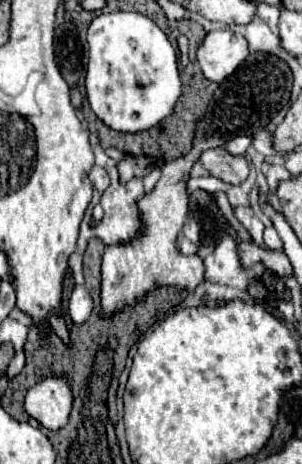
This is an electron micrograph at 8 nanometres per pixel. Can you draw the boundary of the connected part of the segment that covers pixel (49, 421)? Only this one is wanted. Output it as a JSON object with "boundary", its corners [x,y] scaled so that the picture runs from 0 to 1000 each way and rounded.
{"boundary":[[[212,806],[139,815],[93,841],[79,879],[146,922],[192,927],[199,918],[219,918],[238,884],[238,841],[225,841],[225,815],[212,815]]]}

